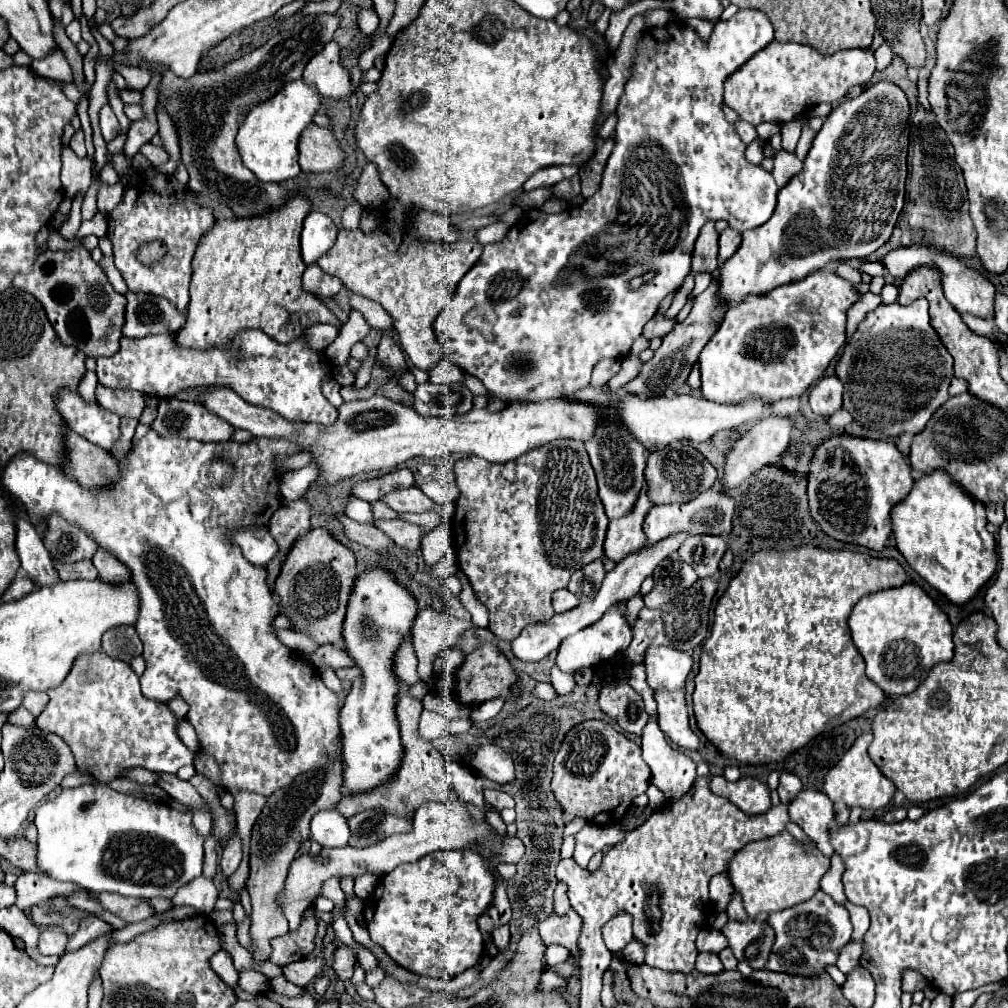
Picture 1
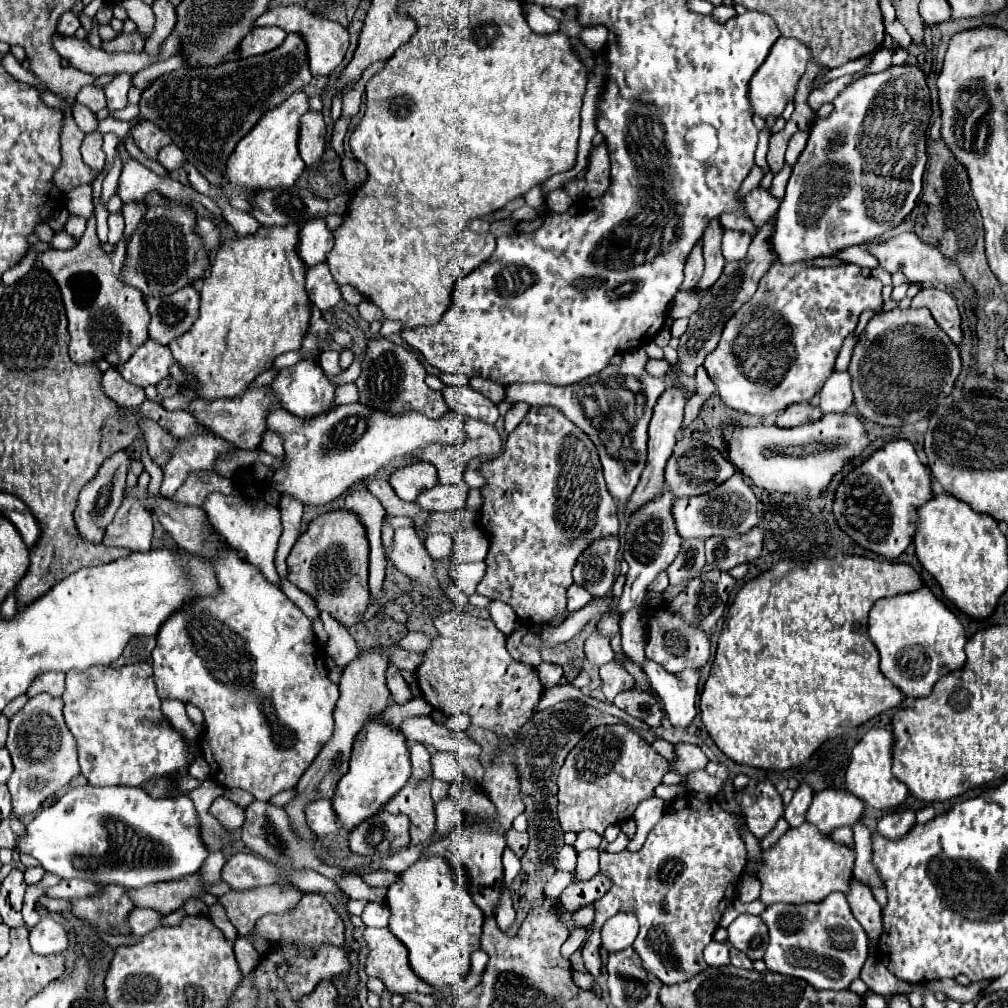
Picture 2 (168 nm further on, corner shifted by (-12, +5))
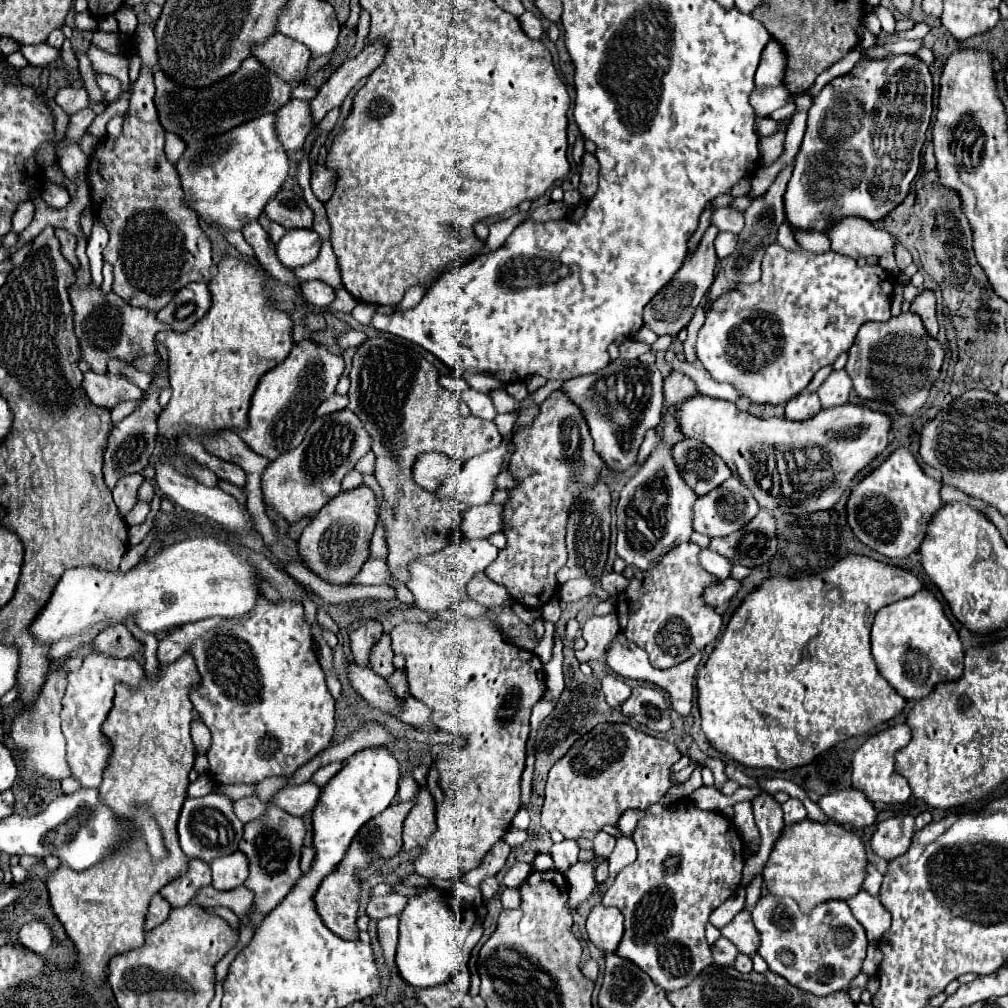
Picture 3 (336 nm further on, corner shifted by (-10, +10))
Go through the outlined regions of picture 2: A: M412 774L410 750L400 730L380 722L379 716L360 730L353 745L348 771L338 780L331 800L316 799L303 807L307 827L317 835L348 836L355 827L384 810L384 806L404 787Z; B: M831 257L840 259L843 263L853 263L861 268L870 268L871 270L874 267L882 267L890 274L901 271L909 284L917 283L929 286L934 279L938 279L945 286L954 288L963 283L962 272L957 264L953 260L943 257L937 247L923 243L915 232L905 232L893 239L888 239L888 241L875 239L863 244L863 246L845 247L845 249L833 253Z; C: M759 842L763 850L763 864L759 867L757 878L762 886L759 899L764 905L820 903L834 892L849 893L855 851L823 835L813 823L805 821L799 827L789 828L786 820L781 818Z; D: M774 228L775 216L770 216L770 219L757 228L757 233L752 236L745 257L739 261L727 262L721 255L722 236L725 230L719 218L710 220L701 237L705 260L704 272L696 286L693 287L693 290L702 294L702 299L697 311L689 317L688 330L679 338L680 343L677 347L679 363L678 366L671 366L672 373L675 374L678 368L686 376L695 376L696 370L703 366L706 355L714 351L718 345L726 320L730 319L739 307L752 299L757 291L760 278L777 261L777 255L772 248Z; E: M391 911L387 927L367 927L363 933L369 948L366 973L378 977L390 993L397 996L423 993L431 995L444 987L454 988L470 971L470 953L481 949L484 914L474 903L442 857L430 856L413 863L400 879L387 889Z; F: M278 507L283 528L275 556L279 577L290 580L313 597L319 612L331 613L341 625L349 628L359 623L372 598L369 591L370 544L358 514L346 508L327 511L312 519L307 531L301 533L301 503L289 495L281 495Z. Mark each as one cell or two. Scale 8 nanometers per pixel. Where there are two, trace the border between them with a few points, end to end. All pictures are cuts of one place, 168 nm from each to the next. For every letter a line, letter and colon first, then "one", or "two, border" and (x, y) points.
A: two, border (331, 800), (330, 806), (335, 814), (339, 833)
B: two, border (863, 245), (876, 259), (879, 266)
C: two, border (789, 828), (774, 844), (763, 851)
D: two, border (726, 261), (718, 278), (702, 294)
E: two, border (388, 926), (389, 930), (406, 948), (411, 970), (435, 991)
F: two, border (301, 534), (292, 544), (285, 559), (287, 578)

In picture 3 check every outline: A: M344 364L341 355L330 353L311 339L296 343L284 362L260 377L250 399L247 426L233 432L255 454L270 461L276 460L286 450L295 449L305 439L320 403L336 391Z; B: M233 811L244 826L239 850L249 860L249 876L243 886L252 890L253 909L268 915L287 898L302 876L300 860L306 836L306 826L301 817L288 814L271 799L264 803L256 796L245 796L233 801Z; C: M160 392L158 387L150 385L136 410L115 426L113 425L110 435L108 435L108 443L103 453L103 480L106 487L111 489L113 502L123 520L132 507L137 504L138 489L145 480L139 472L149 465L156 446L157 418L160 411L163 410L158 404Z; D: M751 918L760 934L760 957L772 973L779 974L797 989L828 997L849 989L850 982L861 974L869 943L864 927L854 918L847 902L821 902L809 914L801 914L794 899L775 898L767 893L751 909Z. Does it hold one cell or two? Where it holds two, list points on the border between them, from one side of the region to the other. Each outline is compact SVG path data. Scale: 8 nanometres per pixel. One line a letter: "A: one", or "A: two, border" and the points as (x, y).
A: one
B: two, border (265, 803), (264, 812), (245, 825)
C: two, border (138, 473), (124, 475), (112, 489)
D: one

